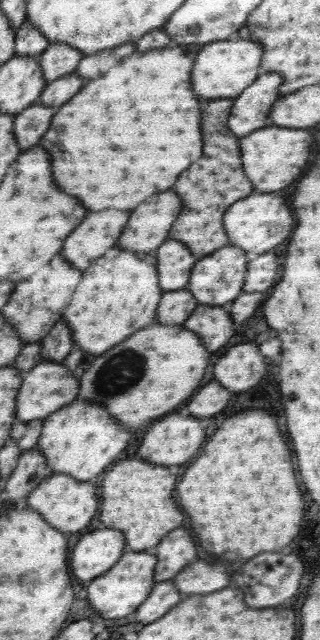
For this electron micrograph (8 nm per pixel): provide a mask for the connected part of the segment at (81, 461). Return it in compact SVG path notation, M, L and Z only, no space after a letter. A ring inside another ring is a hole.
M76 399L42 421L41 437L35 448L39 449L38 453L43 455L52 473L63 473L77 481L95 483L97 475L107 470L111 461L115 461L127 447L129 433L133 432L120 427L103 405Z

